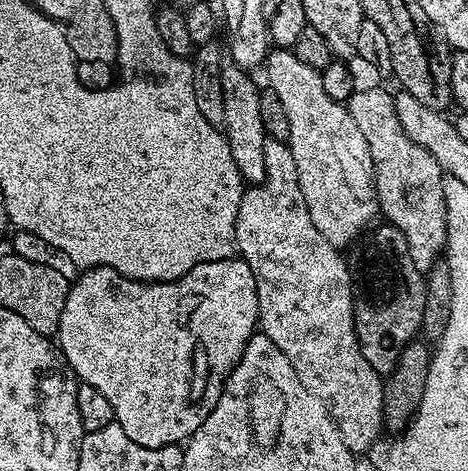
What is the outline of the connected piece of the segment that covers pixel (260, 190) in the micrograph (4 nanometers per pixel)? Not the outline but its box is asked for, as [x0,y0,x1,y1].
[235,138,384,454]

